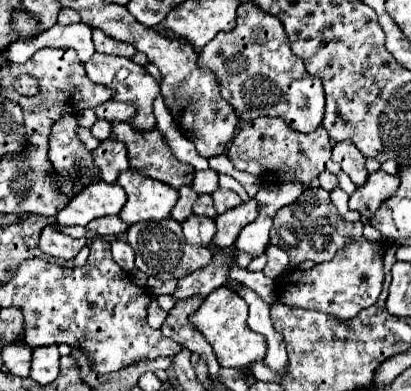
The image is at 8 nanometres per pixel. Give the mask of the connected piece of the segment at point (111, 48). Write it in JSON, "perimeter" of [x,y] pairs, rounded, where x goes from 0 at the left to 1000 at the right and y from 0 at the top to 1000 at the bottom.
{"perimeter":[[[226,77],[226,107],[231,107],[231,128],[236,133],[255,133],[255,138],[275,138],[275,143],[304,143],[304,148],[324,148],[333,138],[333,128],[319,113],[294,113],[265,92],[255,92],[251,82]]]}

